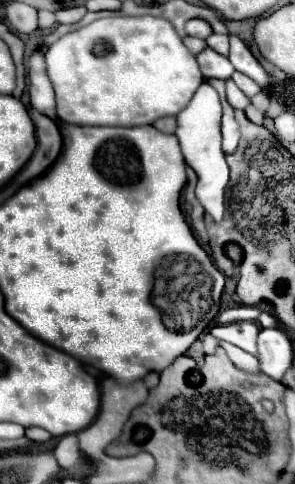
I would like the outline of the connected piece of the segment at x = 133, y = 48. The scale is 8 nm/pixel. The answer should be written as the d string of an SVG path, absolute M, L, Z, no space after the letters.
M110 17L96 21L96 37L90 29L78 29L52 45L52 63L48 63L50 71L56 73L54 87L60 89L56 99L60 101L58 117L66 123L74 125L120 125L120 127L134 127L134 125L152 125L156 119L166 115L178 115L200 83L204 81L196 57L186 49L180 35L174 31L172 23L162 17Z

